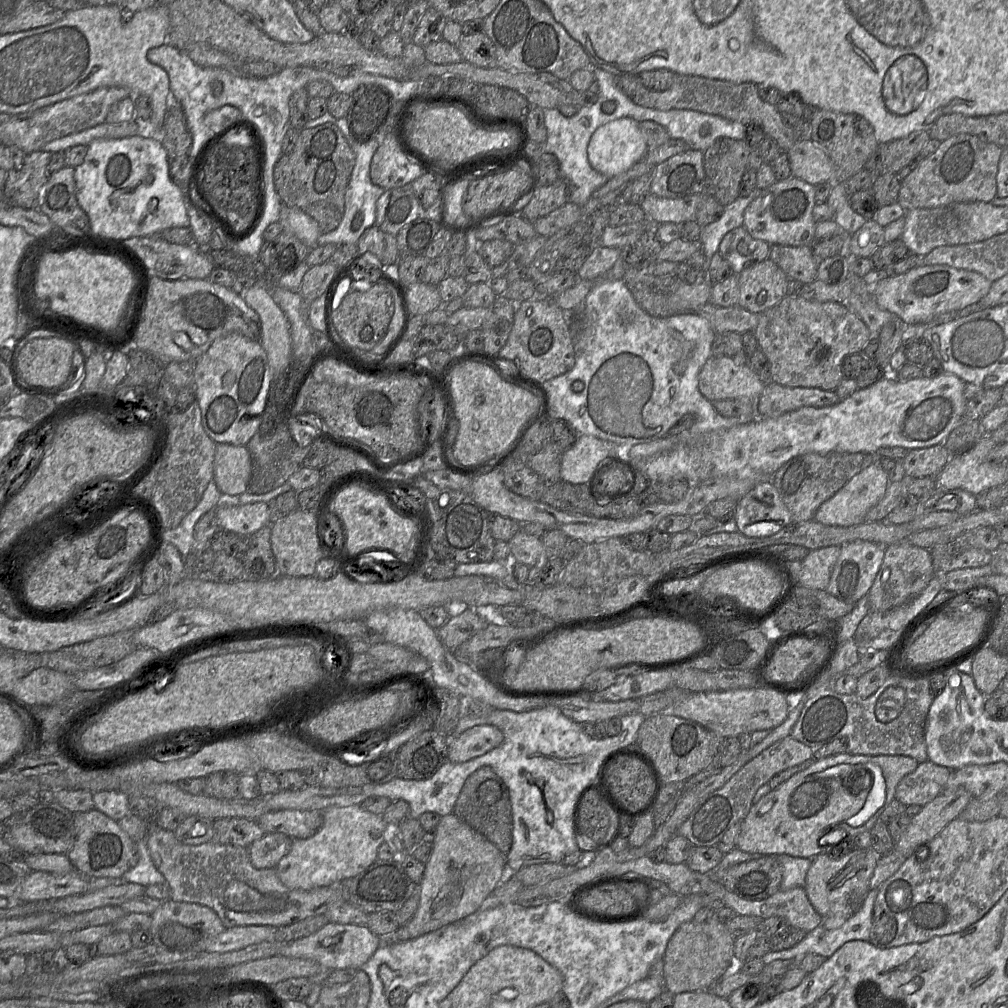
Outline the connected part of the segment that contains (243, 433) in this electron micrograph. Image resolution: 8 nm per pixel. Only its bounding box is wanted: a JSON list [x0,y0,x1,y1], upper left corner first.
[193,332,272,446]

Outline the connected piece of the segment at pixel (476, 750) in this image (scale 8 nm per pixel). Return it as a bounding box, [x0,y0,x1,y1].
[448,725,503,763]

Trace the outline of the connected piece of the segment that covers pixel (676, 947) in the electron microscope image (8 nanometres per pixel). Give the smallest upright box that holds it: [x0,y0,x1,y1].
[664,913,735,995]

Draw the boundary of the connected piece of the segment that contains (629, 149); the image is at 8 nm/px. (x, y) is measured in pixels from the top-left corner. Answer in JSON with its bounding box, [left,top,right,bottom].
[587,118,648,178]

